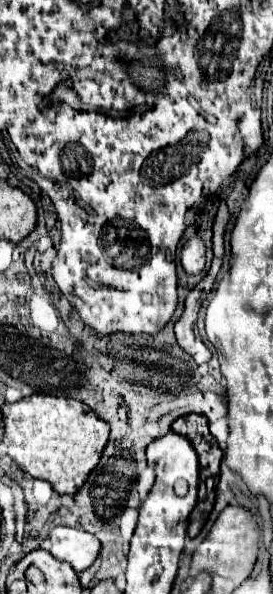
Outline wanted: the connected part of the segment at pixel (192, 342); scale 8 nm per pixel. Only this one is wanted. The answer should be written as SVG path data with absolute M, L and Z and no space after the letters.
M185 309L181 319L175 323L175 335L179 345L195 359L197 365L207 363L211 359L211 351L207 345L199 339L197 333L197 311L199 309Z

